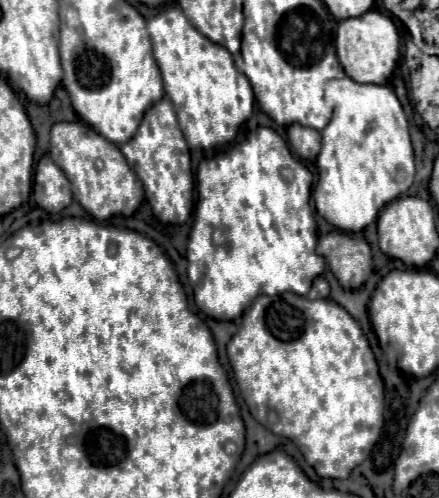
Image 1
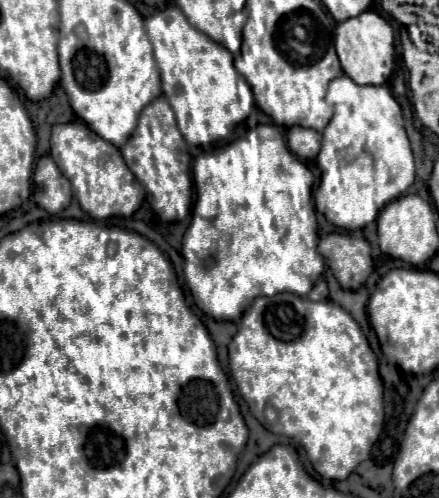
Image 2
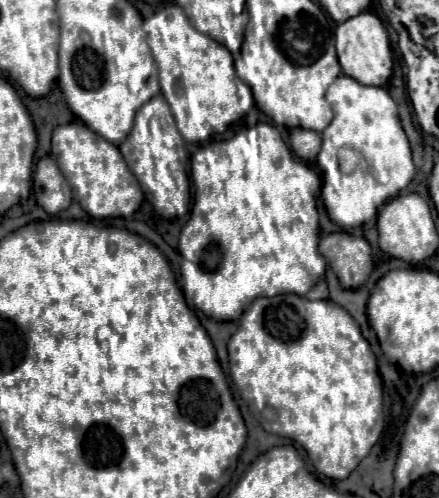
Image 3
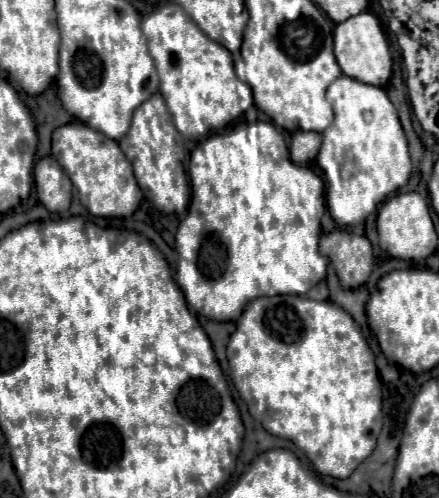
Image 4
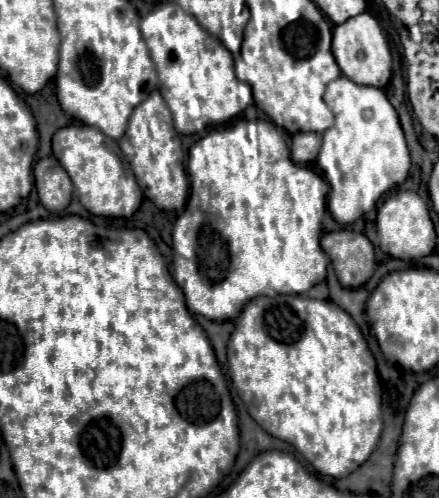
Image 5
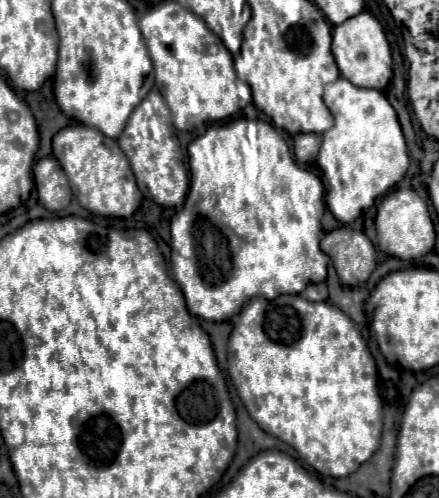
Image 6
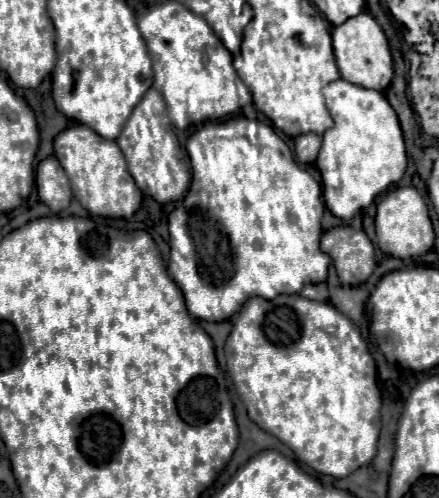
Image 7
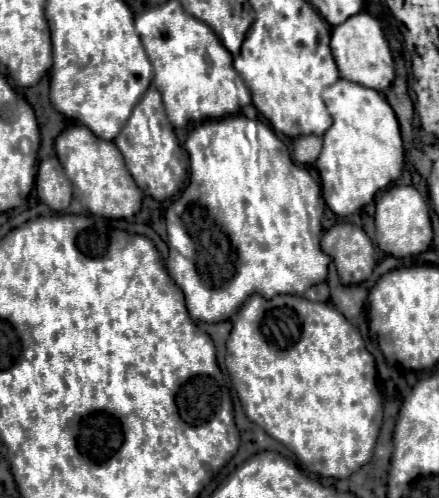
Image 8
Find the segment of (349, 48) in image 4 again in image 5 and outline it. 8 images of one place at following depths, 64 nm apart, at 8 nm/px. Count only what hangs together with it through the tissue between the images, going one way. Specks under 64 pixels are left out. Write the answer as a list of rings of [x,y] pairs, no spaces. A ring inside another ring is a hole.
[[[362,12],[344,24],[334,27],[334,38],[332,38],[332,52],[342,74],[356,84],[364,86],[376,86],[384,88],[388,86],[392,77],[392,56],[390,46],[384,30],[380,28],[376,18],[368,12]]]

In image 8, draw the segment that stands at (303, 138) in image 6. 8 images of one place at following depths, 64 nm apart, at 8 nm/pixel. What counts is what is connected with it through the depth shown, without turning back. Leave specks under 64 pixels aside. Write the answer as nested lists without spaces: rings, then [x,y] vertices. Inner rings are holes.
[[[300,136],[294,140],[294,160],[298,164],[314,164],[322,150],[320,136]]]

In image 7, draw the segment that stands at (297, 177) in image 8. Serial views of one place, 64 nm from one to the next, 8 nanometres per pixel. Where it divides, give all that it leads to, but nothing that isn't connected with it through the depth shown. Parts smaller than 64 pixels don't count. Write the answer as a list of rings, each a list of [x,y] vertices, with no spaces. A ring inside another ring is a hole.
[[[234,116],[234,118],[222,120],[222,122],[208,122],[208,124],[204,124],[204,128],[200,132],[190,136],[190,140],[186,142],[186,150],[188,150],[190,164],[192,164],[192,184],[190,184],[190,190],[188,190],[184,202],[174,212],[170,212],[170,216],[168,216],[168,228],[170,228],[170,264],[168,264],[168,272],[174,278],[174,282],[182,288],[188,312],[194,318],[198,318],[198,320],[202,318],[202,320],[208,320],[208,322],[222,322],[222,320],[228,320],[232,314],[236,314],[242,308],[242,304],[252,296],[272,300],[274,296],[280,296],[280,294],[298,294],[306,284],[326,280],[330,256],[324,254],[320,250],[320,244],[318,244],[320,236],[322,236],[320,220],[322,220],[322,214],[324,214],[322,188],[306,170],[302,170],[294,162],[290,148],[274,132],[274,128],[270,124],[264,124],[260,120],[248,120],[246,116]]]

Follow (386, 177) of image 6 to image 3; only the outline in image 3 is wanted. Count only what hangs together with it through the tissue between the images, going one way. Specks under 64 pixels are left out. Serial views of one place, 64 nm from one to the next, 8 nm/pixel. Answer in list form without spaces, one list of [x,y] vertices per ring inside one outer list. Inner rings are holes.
[[[338,76],[328,92],[326,100],[334,108],[334,120],[322,132],[322,150],[318,154],[318,166],[322,170],[322,190],[320,200],[330,216],[330,220],[342,228],[358,228],[372,220],[378,208],[392,196],[398,196],[414,178],[414,162],[410,154],[408,138],[402,130],[398,106],[386,88],[362,86],[350,76]]]

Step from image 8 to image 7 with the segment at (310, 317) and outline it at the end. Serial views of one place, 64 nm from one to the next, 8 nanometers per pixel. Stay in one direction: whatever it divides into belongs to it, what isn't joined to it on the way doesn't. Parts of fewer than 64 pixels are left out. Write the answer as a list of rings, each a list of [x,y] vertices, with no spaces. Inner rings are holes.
[[[298,294],[294,296],[276,296],[274,300],[264,300],[264,298],[252,298],[244,308],[231,318],[232,332],[226,340],[226,370],[234,382],[234,388],[244,402],[250,420],[254,420],[262,430],[268,434],[276,436],[280,442],[284,442],[288,448],[294,450],[298,460],[306,462],[312,470],[318,470],[320,474],[328,474],[334,478],[346,478],[354,470],[358,470],[362,464],[368,464],[374,454],[376,454],[376,444],[378,444],[378,434],[380,434],[380,390],[377,385],[377,368],[374,364],[372,354],[368,352],[366,342],[360,336],[360,330],[352,324],[350,318],[346,318],[340,310],[336,310],[330,302],[314,302],[308,298],[302,298]]]

